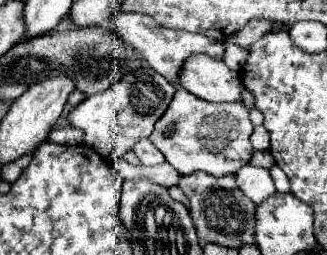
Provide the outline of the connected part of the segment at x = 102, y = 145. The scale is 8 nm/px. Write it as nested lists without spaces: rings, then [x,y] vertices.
[[[143,66],[139,72],[123,76],[101,94],[89,96],[69,114],[69,124],[85,130],[85,144],[93,146],[105,158],[121,158],[135,146],[137,140],[147,138],[153,132],[153,124],[165,114],[175,94],[175,86],[161,74]]]

